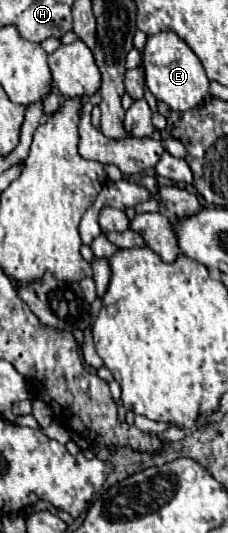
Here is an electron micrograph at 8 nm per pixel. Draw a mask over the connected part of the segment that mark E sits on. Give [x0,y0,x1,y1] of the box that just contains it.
[143,32,209,112]

